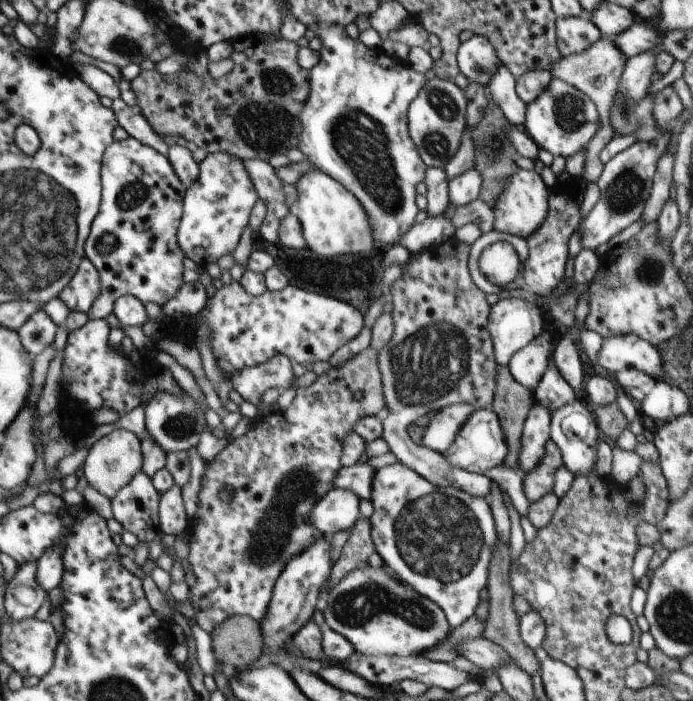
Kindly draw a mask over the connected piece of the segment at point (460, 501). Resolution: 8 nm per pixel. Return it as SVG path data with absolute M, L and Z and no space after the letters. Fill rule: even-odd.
M396 462L375 470L370 501L374 505L370 536L386 567L420 596L434 602L446 616L452 630L475 615L480 592L487 588L488 566L499 542L492 510L485 498L474 498L454 486L436 488L426 478Z

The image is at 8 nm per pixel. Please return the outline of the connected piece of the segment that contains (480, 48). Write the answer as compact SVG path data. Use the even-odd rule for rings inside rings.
M475 35L460 44L455 63L459 72L470 82L476 82L486 87L490 78L496 74L501 62L494 46L481 35Z

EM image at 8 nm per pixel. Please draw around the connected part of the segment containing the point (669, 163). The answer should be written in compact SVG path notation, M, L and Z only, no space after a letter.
M670 144L666 146L666 152L660 156L656 164L656 175L653 177L651 196L646 202L642 220L646 223L657 222L664 204L670 199L670 186L673 181L674 149Z

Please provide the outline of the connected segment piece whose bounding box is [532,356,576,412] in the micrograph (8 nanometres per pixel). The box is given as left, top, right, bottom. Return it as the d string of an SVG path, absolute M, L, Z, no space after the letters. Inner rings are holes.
M550 356L550 360L548 360L548 368L546 368L544 376L540 378L538 387L532 392L536 404L548 408L551 412L574 402L576 399L574 390L556 368L553 356Z

